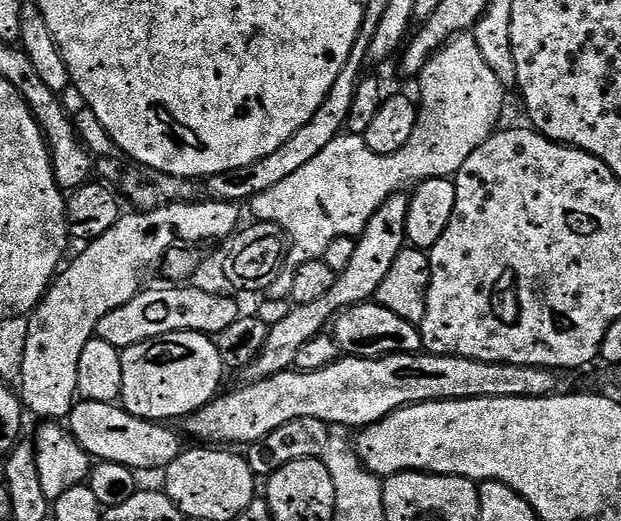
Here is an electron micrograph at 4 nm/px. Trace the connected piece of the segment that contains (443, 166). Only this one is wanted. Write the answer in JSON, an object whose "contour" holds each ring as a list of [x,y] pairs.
{"contour":[[[457,35],[450,39],[429,59],[418,81],[421,98],[415,131],[398,154],[376,154],[367,148],[362,135],[342,132],[335,140],[331,140],[331,144],[327,144],[327,148],[323,148],[323,152],[319,152],[319,156],[315,156],[315,160],[303,164],[299,172],[294,172],[292,176],[287,176],[287,180],[275,184],[275,188],[267,188],[267,192],[259,192],[259,196],[252,198],[252,217],[258,222],[279,224],[279,228],[288,234],[291,249],[287,262],[290,267],[302,266],[312,258],[324,259],[327,244],[331,244],[331,240],[357,238],[367,228],[377,209],[391,195],[402,193],[407,188],[405,186],[431,178],[456,177],[468,156],[496,133],[499,126],[497,117],[503,112],[507,92],[495,72],[488,67],[472,35]]]}

